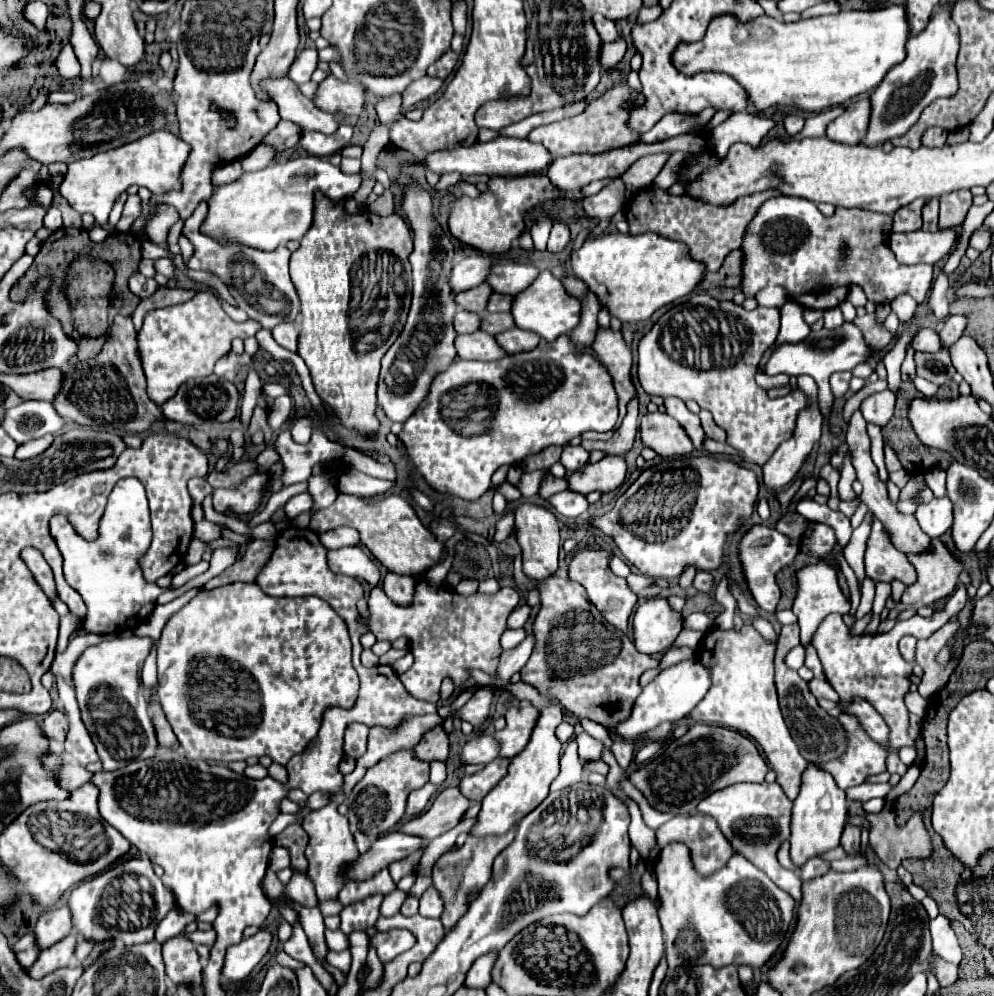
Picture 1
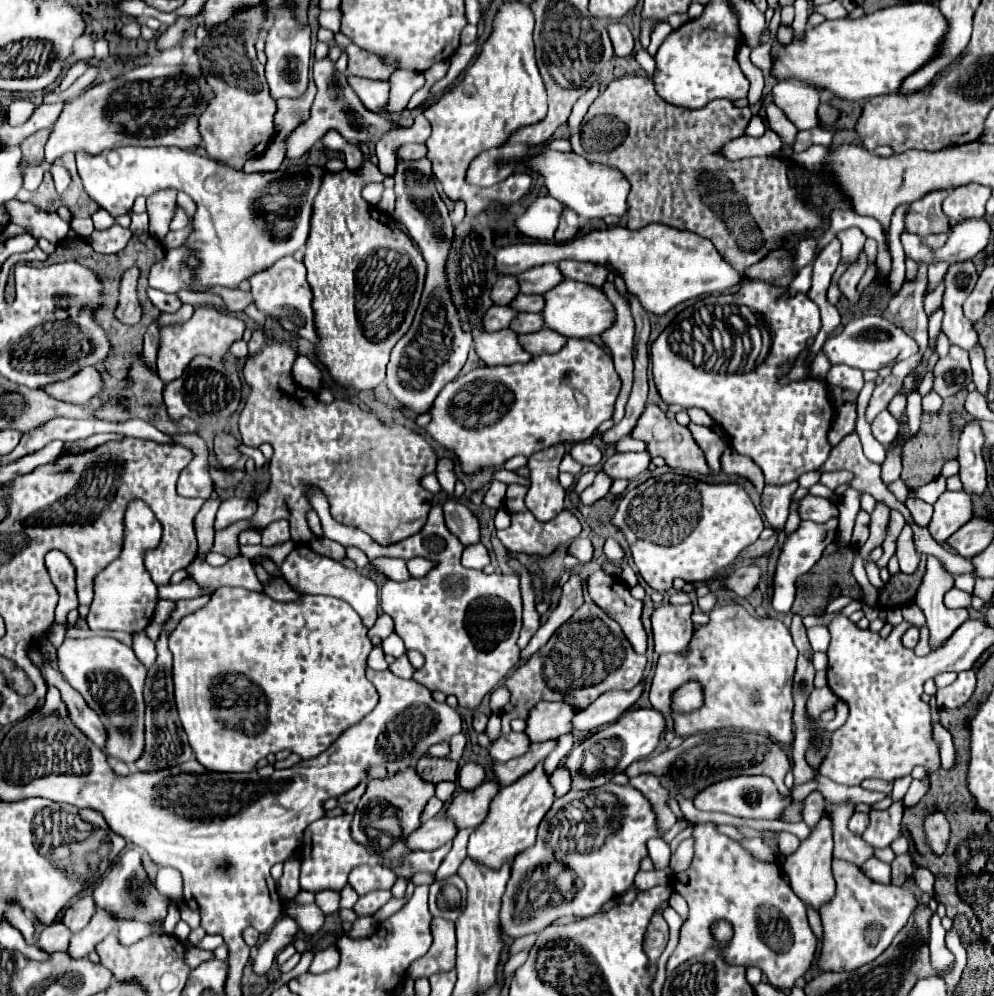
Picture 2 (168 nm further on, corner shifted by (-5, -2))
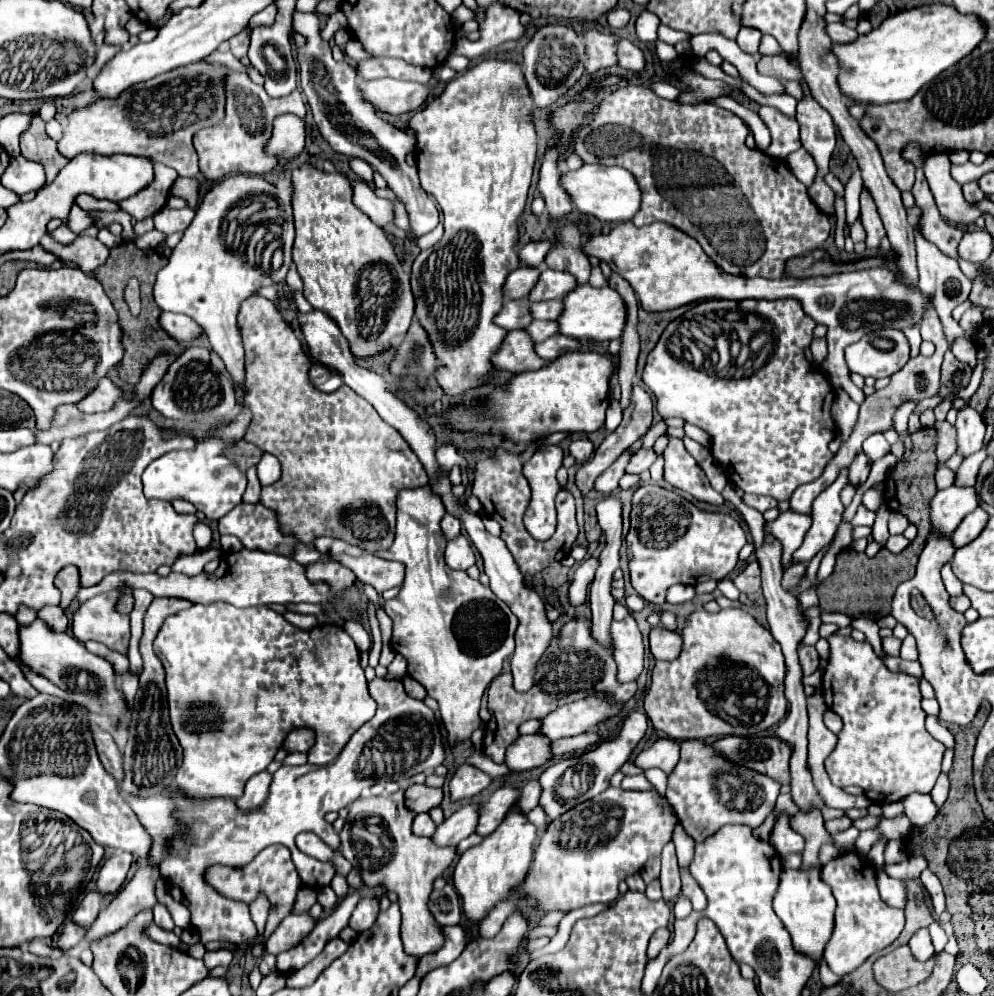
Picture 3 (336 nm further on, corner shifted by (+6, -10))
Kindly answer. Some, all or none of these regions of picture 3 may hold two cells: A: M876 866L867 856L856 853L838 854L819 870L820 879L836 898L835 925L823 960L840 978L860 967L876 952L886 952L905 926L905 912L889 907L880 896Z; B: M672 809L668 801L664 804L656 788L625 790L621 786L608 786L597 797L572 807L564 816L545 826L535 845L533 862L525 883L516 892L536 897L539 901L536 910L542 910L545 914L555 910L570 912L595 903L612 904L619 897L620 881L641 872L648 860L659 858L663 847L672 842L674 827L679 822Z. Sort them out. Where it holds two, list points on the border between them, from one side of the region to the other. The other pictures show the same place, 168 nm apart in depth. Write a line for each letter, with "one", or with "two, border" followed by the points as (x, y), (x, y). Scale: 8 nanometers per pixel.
A: one
B: one

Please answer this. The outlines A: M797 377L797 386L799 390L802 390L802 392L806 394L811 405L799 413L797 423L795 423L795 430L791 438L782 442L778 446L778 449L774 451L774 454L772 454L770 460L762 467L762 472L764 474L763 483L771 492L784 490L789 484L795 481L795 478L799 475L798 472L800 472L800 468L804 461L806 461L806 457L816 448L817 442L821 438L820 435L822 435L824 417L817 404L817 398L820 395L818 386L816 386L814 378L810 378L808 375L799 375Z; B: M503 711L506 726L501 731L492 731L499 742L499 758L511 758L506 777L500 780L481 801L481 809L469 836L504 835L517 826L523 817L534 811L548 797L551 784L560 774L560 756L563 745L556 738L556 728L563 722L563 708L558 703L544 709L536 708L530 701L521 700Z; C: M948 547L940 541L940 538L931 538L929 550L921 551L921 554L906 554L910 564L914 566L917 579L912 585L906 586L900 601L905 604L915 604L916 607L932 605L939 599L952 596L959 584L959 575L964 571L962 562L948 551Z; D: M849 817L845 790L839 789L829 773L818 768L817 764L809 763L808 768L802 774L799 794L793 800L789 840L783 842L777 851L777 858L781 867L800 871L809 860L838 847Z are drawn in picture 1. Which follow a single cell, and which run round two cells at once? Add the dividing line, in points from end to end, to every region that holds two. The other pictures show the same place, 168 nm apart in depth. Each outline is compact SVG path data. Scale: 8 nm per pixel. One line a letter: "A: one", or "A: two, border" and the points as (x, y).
A: one
B: two, border (539, 709), (526, 745), (511, 758)
C: one
D: two, border (789, 840), (789, 859), (797, 869)

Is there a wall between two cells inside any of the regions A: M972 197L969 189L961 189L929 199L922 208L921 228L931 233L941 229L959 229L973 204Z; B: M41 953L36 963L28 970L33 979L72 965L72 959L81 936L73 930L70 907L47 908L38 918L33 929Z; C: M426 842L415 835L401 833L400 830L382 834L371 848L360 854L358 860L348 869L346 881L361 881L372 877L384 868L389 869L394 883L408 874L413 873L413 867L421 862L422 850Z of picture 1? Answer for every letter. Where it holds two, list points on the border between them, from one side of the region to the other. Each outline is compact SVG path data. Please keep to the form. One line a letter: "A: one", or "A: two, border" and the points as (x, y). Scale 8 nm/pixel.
A: two, border (939, 196), (938, 213), (939, 229)
B: two, border (72, 929), (63, 938), (41, 950)
C: two, border (421, 850), (418, 849), (403, 858), (394, 860), (388, 867)

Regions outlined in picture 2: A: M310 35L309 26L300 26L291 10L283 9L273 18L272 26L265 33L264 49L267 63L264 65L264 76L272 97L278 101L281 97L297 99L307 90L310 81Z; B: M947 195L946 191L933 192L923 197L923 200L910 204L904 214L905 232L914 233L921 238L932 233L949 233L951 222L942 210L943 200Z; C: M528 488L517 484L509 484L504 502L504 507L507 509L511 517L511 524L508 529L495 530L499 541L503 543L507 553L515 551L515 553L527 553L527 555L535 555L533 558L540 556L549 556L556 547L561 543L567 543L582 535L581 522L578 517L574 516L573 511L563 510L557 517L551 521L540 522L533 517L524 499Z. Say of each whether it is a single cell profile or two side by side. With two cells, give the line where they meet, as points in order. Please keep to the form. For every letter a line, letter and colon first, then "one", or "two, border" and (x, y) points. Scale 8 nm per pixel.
A: one
B: one
C: one

